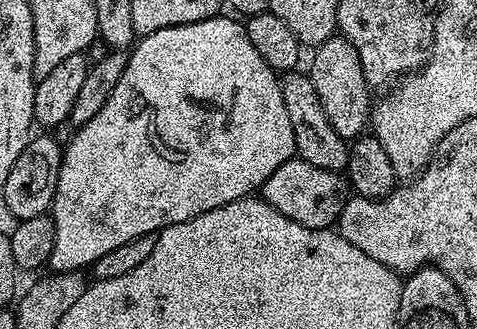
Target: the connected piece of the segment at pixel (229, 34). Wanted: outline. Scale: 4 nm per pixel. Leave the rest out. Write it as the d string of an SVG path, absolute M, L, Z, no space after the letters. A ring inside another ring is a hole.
M225 16L212 17L210 19L195 22L194 24L182 24L174 28L162 28L153 34L143 35L131 47L128 54L128 62L124 65L124 71L120 74L118 84L114 84L114 92L110 92L110 100L106 100L106 104L102 104L102 109L98 111L98 116L94 116L94 120L90 120L84 126L79 127L75 131L76 135L69 140L68 146L63 147L64 159L62 160L62 168L58 172L58 188L56 195L50 207L50 217L54 228L56 229L56 243L50 252L47 265L53 271L61 270L80 270L81 268L91 268L95 262L102 256L106 256L106 252L110 252L114 248L119 248L122 244L127 244L130 240L134 240L143 234L156 234L166 229L170 224L182 224L182 220L190 220L194 216L198 216L202 212L210 212L210 208L218 208L222 204L230 204L239 198L246 198L255 195L257 191L263 187L264 182L274 176L274 172L278 172L278 168L282 168L282 164L286 164L296 154L296 145L294 144L294 128L290 128L290 116L286 116L286 104L282 100L282 92L280 91L281 79L278 77L277 71L270 68L270 64L266 64L266 60L262 60L262 56L258 56L258 52L254 49L254 44L250 44L250 36L243 21L237 20L235 17L224 18Z

